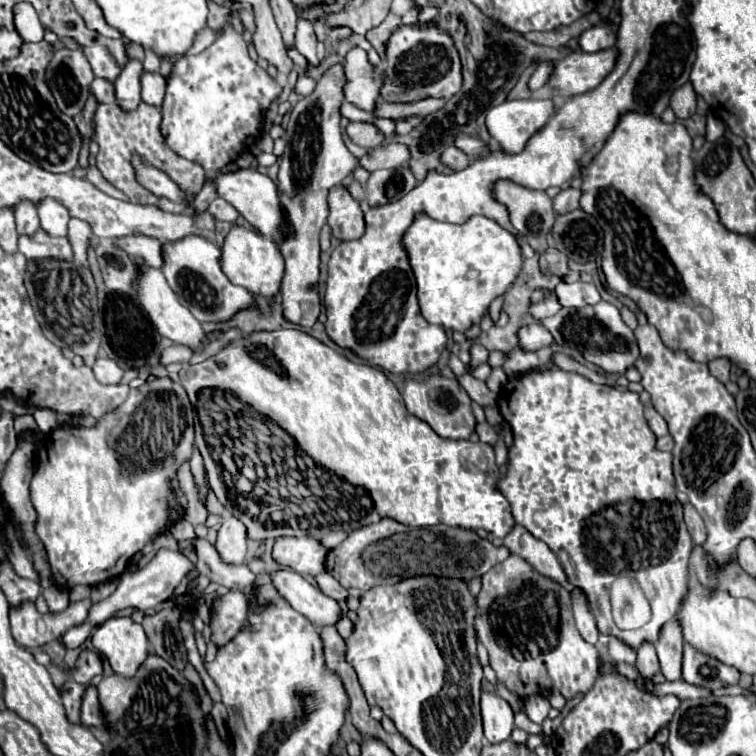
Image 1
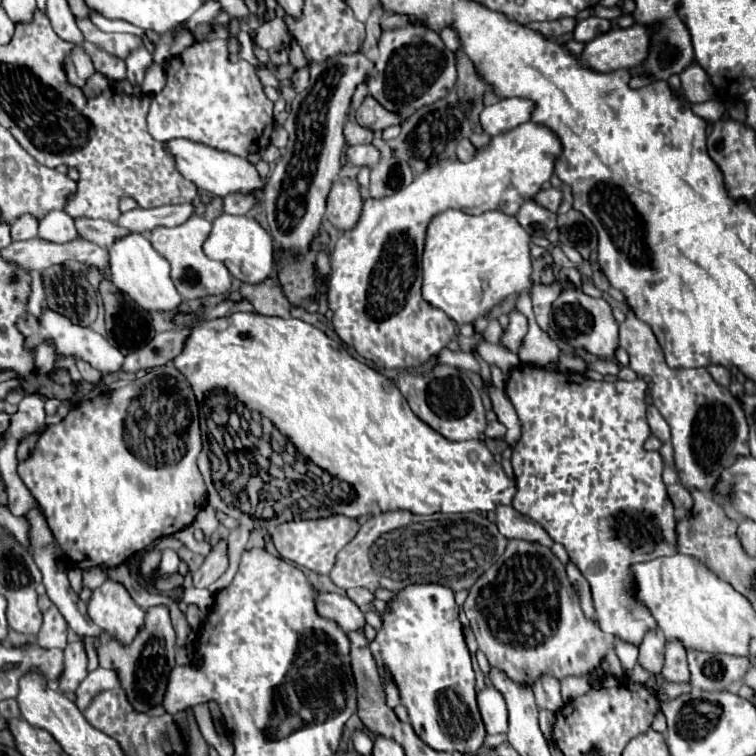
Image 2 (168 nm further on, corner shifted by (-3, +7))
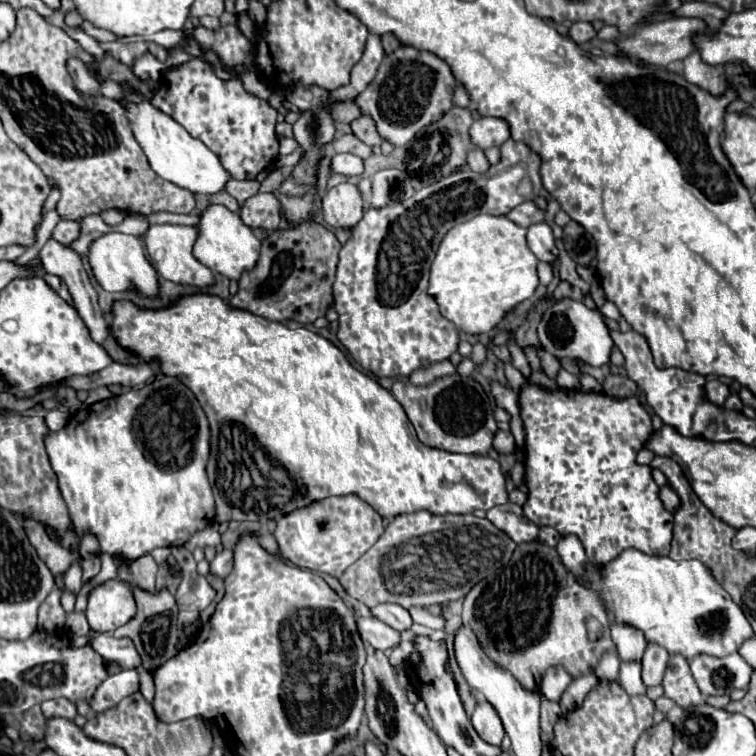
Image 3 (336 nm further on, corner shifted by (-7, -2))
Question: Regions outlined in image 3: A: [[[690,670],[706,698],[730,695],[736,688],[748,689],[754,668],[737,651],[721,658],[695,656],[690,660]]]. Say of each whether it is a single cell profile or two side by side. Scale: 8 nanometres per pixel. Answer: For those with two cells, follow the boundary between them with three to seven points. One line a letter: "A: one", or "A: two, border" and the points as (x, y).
A: one

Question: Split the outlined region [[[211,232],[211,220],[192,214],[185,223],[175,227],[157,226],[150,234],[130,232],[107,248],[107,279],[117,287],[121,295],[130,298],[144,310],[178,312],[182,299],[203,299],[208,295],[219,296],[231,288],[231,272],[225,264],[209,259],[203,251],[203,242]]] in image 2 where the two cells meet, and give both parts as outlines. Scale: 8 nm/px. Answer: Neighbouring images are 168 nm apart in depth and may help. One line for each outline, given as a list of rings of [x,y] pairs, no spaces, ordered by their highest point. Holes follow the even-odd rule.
[[[192,214],[185,223],[175,227],[157,226],[150,231],[148,239],[155,251],[167,259],[170,265],[171,281],[175,284],[180,298],[203,299],[208,295],[219,296],[231,288],[231,272],[225,264],[209,259],[203,251],[203,242],[211,232],[211,220]]]
[[[127,233],[122,238],[115,239],[107,251],[107,279],[111,280],[121,295],[130,298],[146,311],[178,312],[182,298],[171,281],[170,265],[167,259],[155,251],[147,235]]]

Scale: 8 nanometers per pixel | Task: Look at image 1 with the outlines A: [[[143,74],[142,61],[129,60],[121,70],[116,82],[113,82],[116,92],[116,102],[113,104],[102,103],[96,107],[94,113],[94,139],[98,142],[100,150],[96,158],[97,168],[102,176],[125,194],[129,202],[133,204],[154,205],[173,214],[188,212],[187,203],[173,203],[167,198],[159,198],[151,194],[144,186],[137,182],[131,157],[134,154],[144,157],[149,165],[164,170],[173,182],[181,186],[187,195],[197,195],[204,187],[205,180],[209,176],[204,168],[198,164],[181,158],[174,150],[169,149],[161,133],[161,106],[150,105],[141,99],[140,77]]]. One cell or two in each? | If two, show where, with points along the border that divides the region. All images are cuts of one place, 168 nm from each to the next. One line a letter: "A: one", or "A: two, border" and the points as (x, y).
A: two, border (142, 102), (129, 111), (123, 111), (114, 104)

